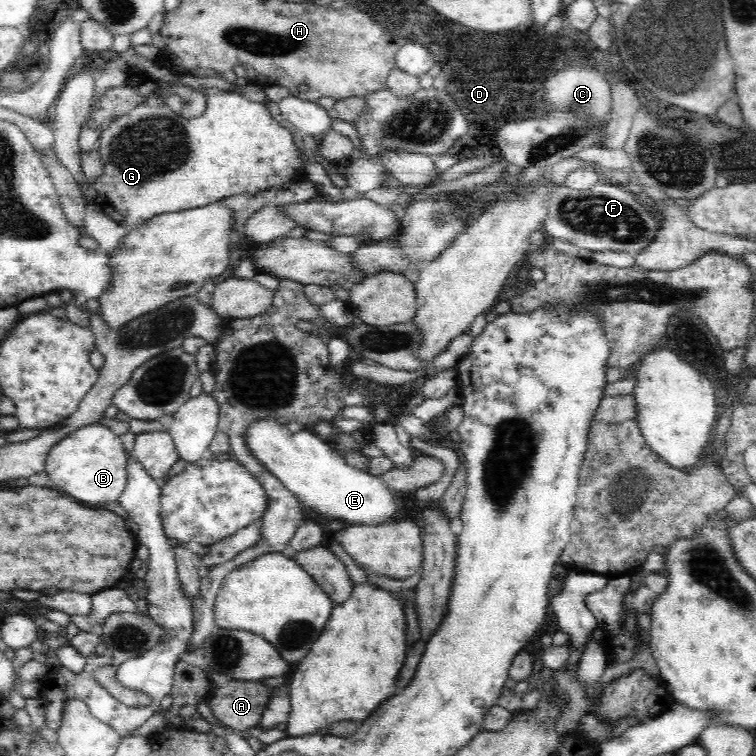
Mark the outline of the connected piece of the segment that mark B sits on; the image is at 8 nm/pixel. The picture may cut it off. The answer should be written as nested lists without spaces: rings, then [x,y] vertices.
[[[101,424],[84,426],[54,442],[47,452],[44,471],[62,493],[88,506],[119,501],[128,484],[127,453],[120,435]]]

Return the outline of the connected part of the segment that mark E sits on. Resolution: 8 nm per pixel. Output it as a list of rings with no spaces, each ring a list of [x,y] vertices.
[[[262,418],[262,420],[252,422],[246,428],[245,441],[251,454],[262,462],[276,478],[279,478],[290,493],[294,494],[299,501],[303,501],[310,510],[322,514],[324,518],[347,522],[348,525],[377,525],[394,520],[392,518],[396,513],[396,502],[381,477],[348,465],[344,456],[334,449],[326,436],[320,440],[320,435],[314,435],[308,430],[290,432],[286,426],[282,426],[276,420]]]

